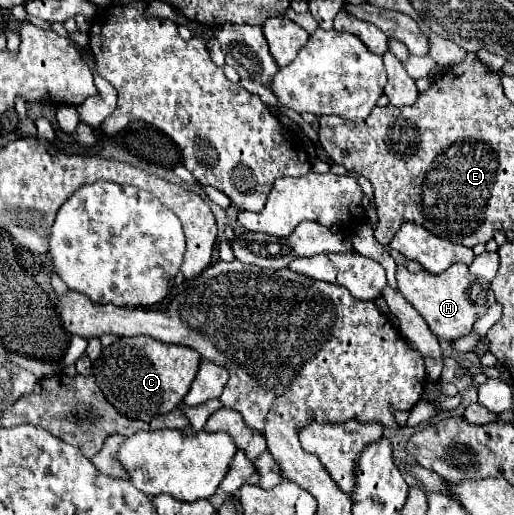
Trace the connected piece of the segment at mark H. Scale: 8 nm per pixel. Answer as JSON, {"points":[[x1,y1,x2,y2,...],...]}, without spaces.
{"points":[[453,263,441,275,433,275,429,271,409,273,405,265,397,267,397,283,399,293,417,309,417,313,427,321,429,329,443,339,455,341,459,337,469,335,473,323,495,303,491,285,483,279,475,279,465,263]]}

